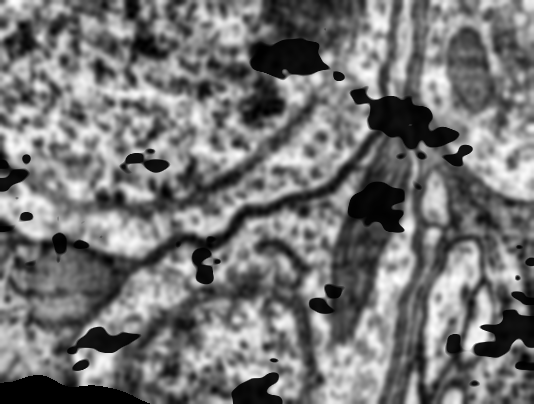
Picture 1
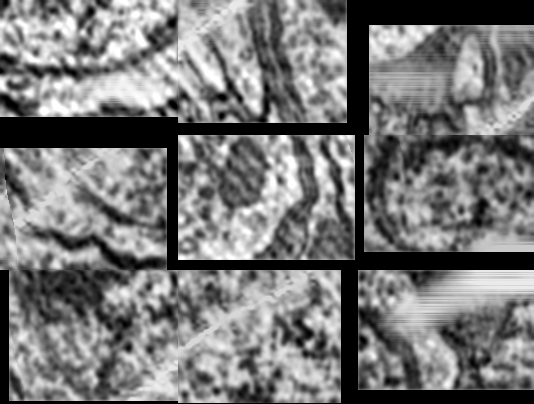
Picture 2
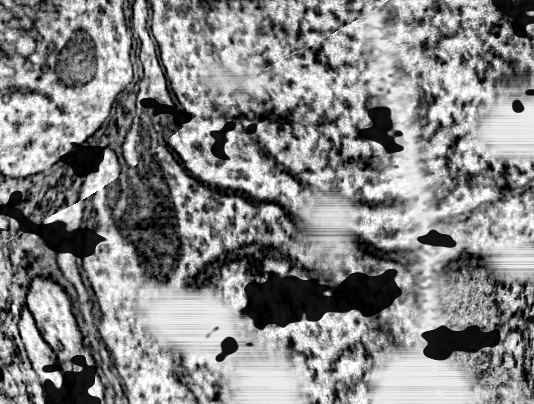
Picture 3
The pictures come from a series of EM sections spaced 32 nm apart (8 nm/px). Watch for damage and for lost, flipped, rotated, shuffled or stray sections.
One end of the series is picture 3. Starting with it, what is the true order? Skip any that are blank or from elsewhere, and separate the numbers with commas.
3, 2, 1

